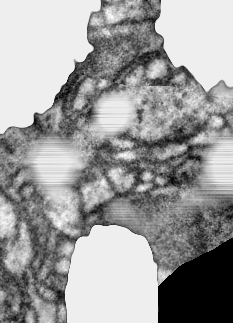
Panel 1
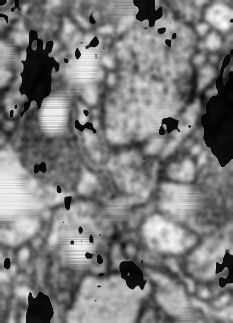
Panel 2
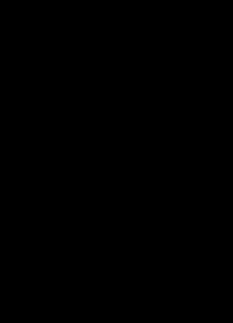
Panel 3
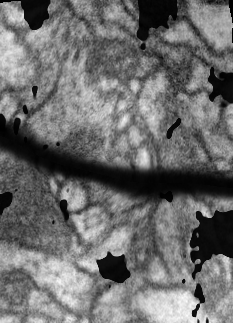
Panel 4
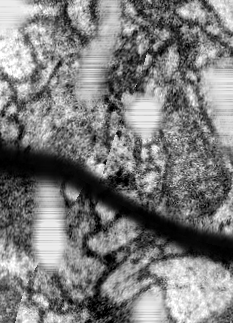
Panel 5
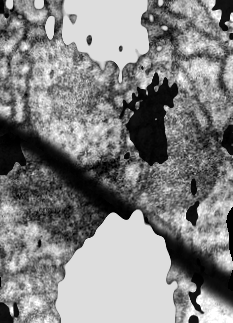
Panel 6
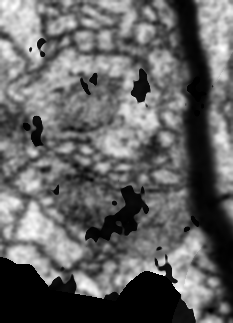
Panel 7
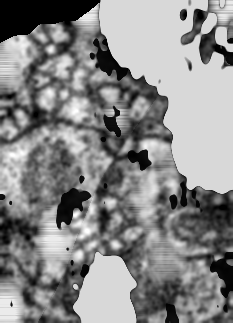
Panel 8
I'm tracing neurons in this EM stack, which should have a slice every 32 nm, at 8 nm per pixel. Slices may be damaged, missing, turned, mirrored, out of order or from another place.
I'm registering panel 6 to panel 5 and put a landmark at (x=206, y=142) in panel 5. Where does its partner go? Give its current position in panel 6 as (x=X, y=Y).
(x=194, y=127)

